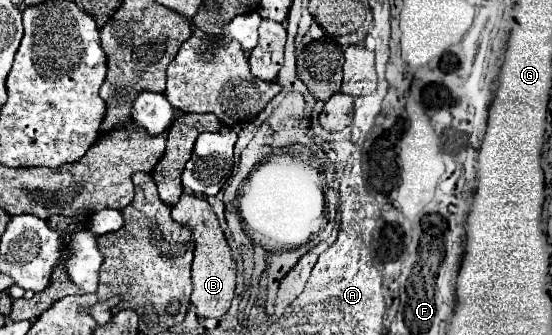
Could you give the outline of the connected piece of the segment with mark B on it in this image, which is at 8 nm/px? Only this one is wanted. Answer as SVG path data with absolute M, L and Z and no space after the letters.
M183 194L179 204L171 210L173 220L179 224L187 224L193 230L195 238L195 258L193 258L193 294L191 304L197 308L199 318L219 318L223 316L231 300L235 296L235 282L237 282L237 264L231 254L231 246L219 226L219 220L211 208L211 204L195 194Z

